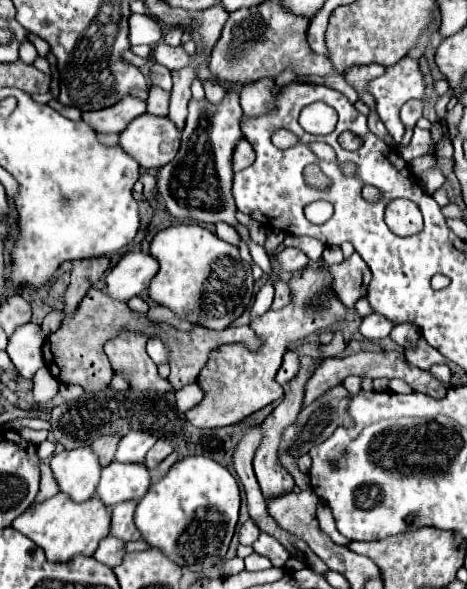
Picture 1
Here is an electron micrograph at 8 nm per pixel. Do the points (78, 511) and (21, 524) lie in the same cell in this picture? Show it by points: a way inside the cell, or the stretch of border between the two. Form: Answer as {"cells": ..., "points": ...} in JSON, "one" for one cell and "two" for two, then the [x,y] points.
{"cells":"one","points":[[61,514]]}

